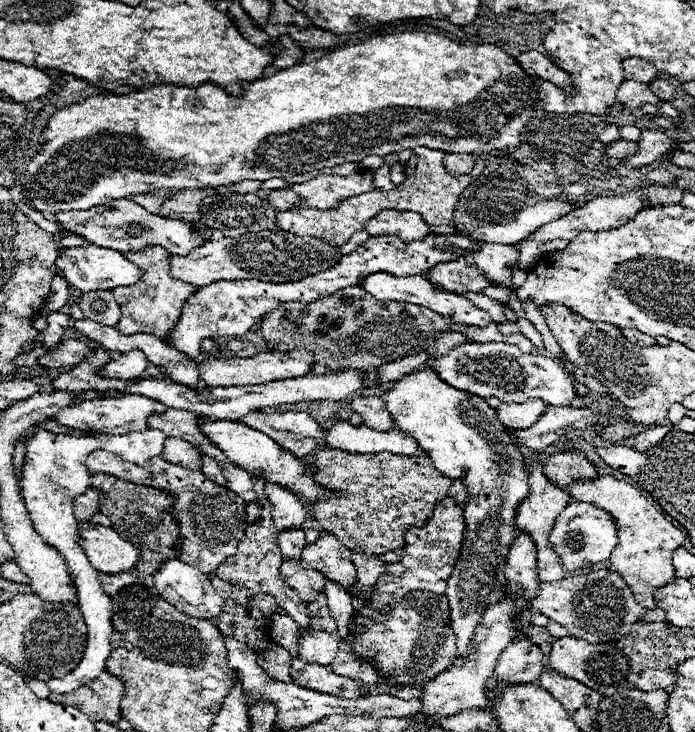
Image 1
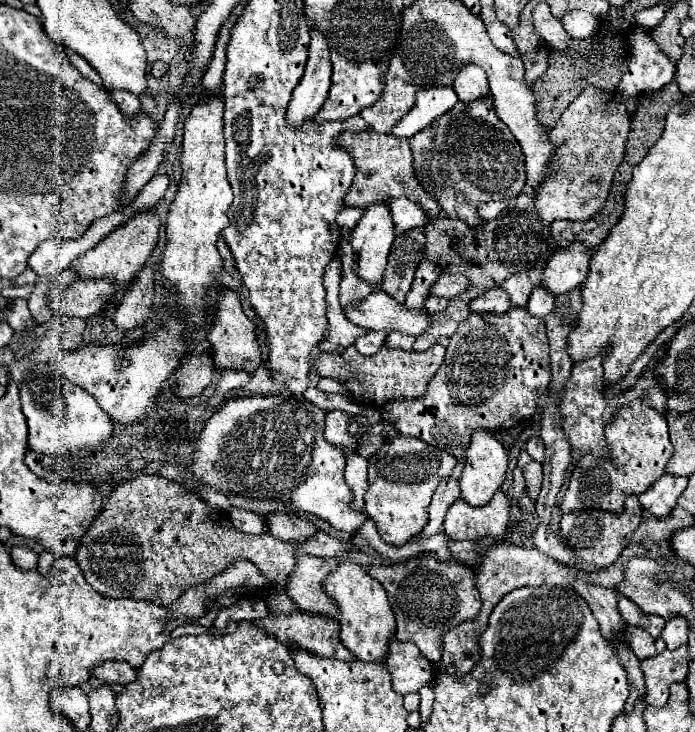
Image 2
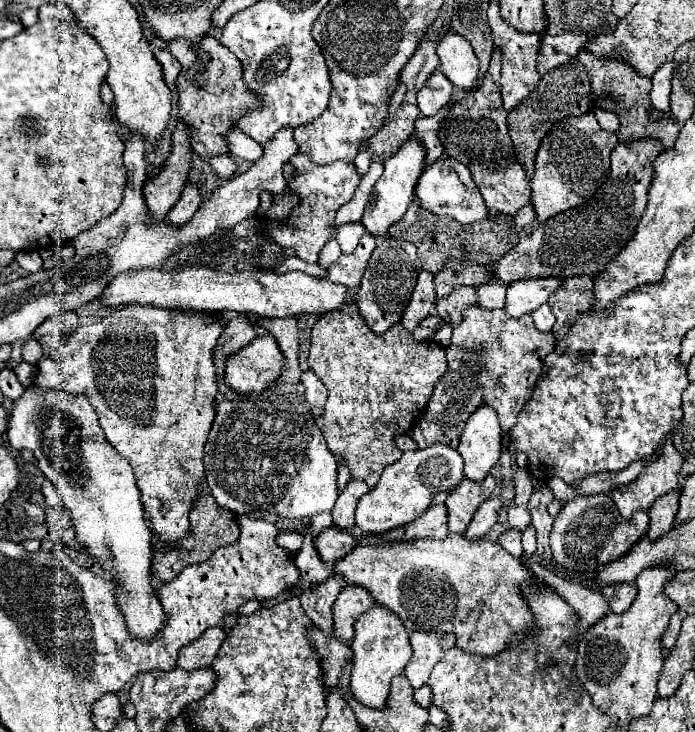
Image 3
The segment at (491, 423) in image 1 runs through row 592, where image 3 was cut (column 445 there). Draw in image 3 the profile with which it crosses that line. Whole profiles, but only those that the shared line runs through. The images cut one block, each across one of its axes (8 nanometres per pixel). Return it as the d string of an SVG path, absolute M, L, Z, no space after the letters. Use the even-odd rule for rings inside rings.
M432 444L424 450L404 452L400 460L384 468L374 490L364 494L356 508L356 526L364 534L384 534L392 528L410 524L432 504L432 498L442 490L452 490L462 480L462 460L458 450L444 444Z

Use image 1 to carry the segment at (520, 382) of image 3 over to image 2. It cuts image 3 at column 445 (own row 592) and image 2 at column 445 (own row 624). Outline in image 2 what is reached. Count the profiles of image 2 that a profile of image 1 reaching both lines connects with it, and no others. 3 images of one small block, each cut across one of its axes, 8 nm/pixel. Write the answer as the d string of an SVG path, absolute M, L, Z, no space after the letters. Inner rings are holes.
M512 308L506 314L472 314L464 320L456 334L450 338L446 348L446 360L436 372L434 380L428 384L424 396L416 400L388 400L380 414L386 422L390 422L400 434L414 436L424 440L426 444L440 448L454 458L462 458L472 432L486 428L490 432L502 432L516 428L532 418L538 404L540 390L546 390L550 384L550 354L548 354L548 338L544 320L532 316L526 308Z

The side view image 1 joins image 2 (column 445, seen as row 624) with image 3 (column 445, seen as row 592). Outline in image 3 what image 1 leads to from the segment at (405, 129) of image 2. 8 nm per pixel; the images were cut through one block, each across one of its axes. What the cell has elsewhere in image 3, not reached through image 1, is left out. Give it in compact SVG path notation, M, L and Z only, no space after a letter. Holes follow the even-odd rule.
M438 70L432 74L432 78L428 80L428 84L418 90L416 100L418 100L418 108L422 116L434 116L440 108L444 108L444 104L448 104L452 100L452 84L448 84L448 78Z

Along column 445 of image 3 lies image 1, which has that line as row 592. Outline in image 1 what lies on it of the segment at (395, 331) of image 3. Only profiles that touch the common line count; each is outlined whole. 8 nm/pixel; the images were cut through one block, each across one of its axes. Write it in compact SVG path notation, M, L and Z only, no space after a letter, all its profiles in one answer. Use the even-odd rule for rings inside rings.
M324 446L314 452L314 476L316 482L332 492L326 500L316 500L312 504L314 520L328 532L340 536L346 548L352 550L352 556L370 556L370 558L352 558L356 566L356 584L352 586L352 608L360 612L364 604L372 598L378 576L386 572L386 562L374 558L378 554L394 552L404 546L404 534L410 526L424 526L432 518L434 506L448 494L452 480L444 478L432 464L428 456L392 456L390 452L378 454L350 454Z

